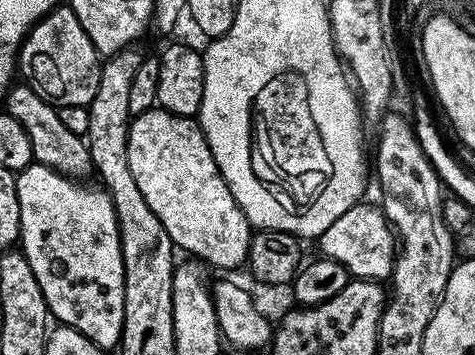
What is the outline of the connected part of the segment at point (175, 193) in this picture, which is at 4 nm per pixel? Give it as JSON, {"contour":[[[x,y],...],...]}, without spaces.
{"contour":[[[161,108],[133,115],[128,136],[128,168],[132,168],[132,180],[136,180],[136,188],[140,188],[152,212],[164,219],[167,230],[174,233],[174,245],[179,251],[190,250],[186,252],[199,260],[205,260],[211,267],[243,265],[242,209],[222,179],[220,168],[208,148],[208,140],[194,118],[185,118]]]}

